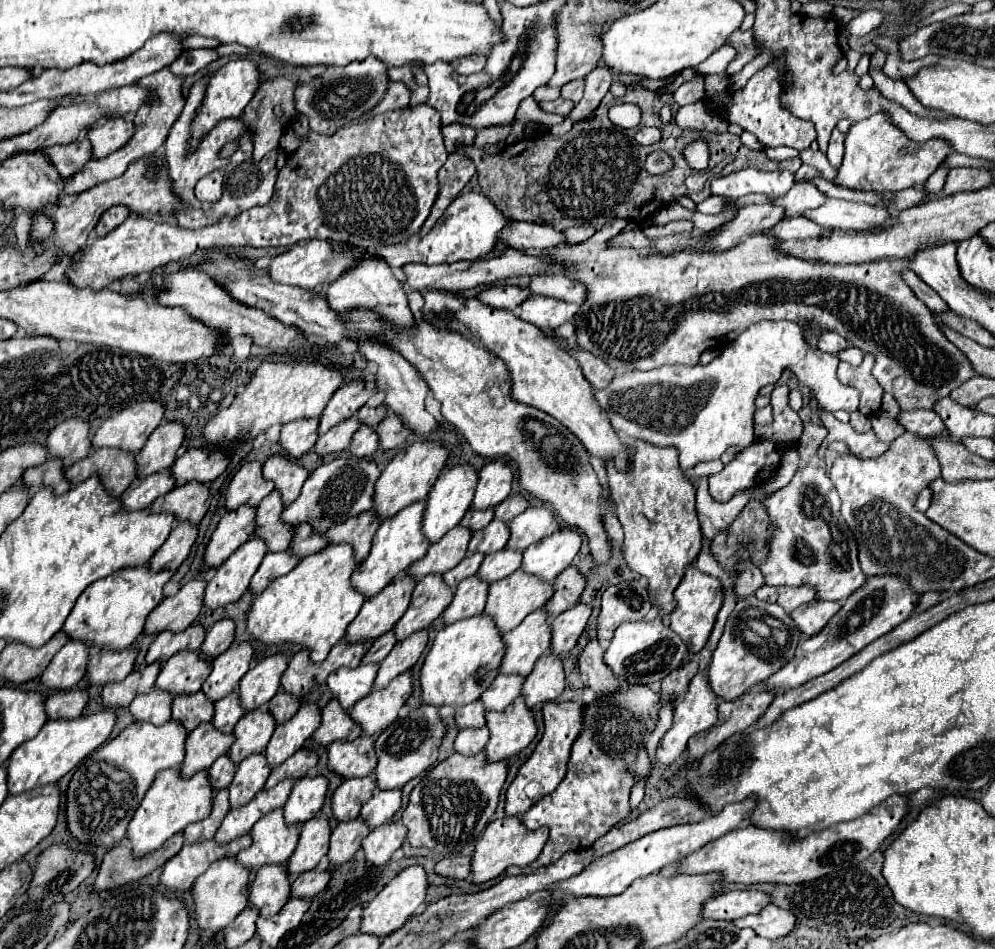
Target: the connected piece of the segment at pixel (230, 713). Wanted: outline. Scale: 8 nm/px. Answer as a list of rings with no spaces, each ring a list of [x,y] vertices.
[[[233,692],[233,694],[225,696],[223,700],[215,702],[215,714],[213,714],[211,724],[215,724],[215,728],[221,730],[223,734],[231,734],[243,714],[245,712],[239,706],[239,696],[237,696],[237,692]]]

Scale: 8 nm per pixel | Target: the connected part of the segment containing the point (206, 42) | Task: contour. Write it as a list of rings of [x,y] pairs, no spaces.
[[[189,36],[187,38],[187,48],[215,48],[219,42],[203,36]]]

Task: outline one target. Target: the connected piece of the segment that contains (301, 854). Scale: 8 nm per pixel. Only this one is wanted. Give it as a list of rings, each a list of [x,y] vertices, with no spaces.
[[[325,816],[307,820],[301,826],[297,848],[287,860],[287,872],[291,878],[297,878],[297,874],[313,870],[319,864],[319,860],[327,854],[329,836],[331,836],[331,826]]]

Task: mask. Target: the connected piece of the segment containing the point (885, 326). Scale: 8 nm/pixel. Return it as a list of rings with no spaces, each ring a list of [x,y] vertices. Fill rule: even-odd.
[[[613,220],[611,224],[605,224],[603,230],[595,232],[591,238],[573,244],[573,246],[557,246],[555,250],[547,250],[549,258],[559,258],[559,262],[563,262],[563,266],[567,266],[565,276],[577,282],[583,282],[583,286],[587,286],[587,298],[585,302],[579,306],[579,314],[575,314],[573,324],[577,330],[577,346],[595,354],[599,352],[599,358],[603,358],[609,368],[613,370],[621,370],[621,372],[631,372],[631,370],[653,370],[665,364],[687,364],[687,366],[695,366],[699,364],[699,356],[703,350],[707,348],[719,348],[721,346],[721,338],[723,344],[727,344],[727,338],[737,336],[737,332],[741,334],[749,324],[755,324],[759,320],[791,320],[791,322],[811,322],[811,328],[819,328],[823,330],[831,330],[841,334],[843,338],[847,338],[853,346],[871,352],[877,356],[875,368],[873,368],[873,376],[877,378],[877,382],[895,396],[895,400],[899,402],[899,406],[903,410],[933,410],[935,402],[939,402],[941,398],[949,396],[955,388],[959,388],[961,384],[965,384],[969,378],[977,376],[975,368],[971,366],[971,362],[967,362],[967,356],[961,354],[959,348],[955,348],[935,326],[933,322],[933,314],[931,310],[919,302],[919,298],[915,298],[915,294],[911,294],[911,290],[907,290],[907,282],[903,282],[903,270],[907,270],[907,258],[891,258],[891,260],[879,260],[879,262],[865,262],[865,264],[829,264],[829,262],[803,262],[801,258],[795,256],[787,256],[783,254],[777,244],[777,238],[771,238],[769,234],[759,234],[759,236],[751,236],[747,238],[743,244],[725,250],[725,252],[677,252],[677,254],[669,254],[669,256],[639,256],[637,250],[629,245],[614,245],[607,247],[607,238],[615,236],[621,232],[621,228],[627,224],[627,220]]]

